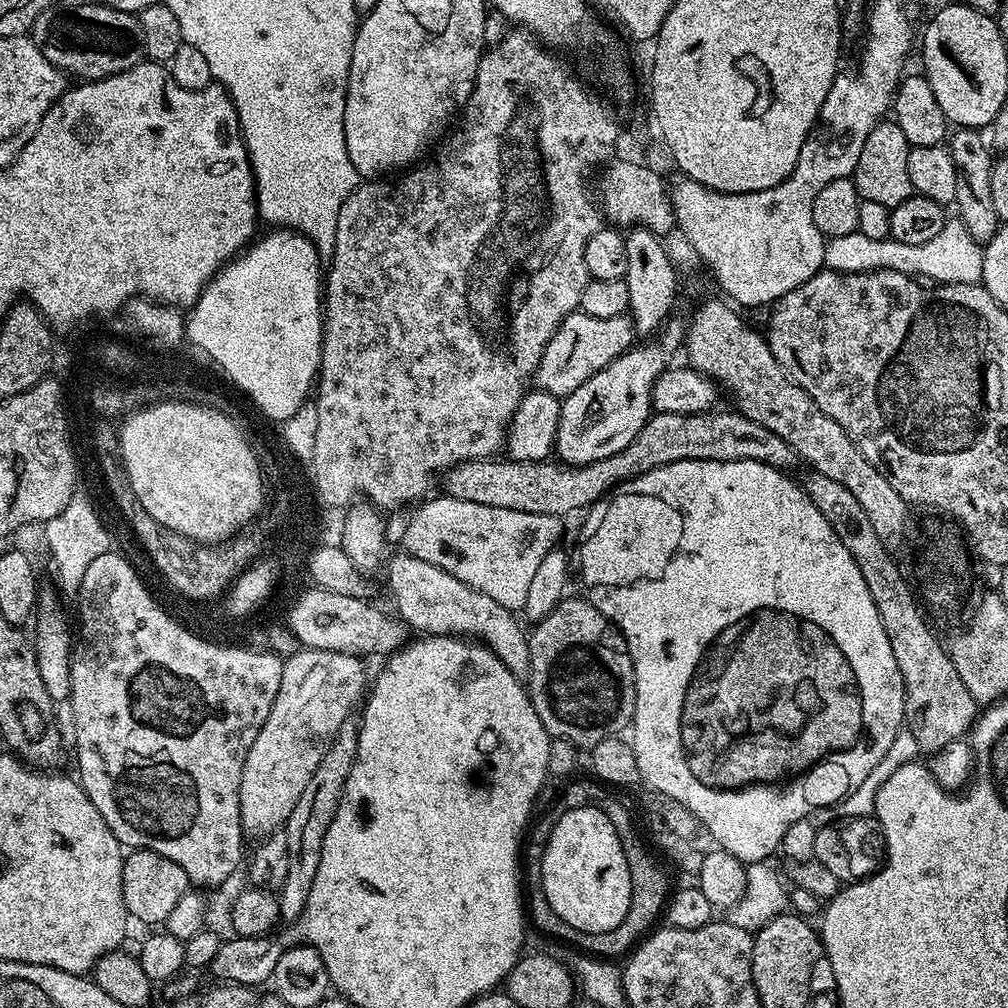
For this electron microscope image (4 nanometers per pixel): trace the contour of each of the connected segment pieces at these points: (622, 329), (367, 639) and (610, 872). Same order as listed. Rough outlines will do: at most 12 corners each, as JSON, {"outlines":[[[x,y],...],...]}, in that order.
{"outlines":[[[632,317],[560,323],[535,387],[561,398],[633,347]],[[308,586],[286,625],[303,647],[384,658],[403,620]],[[595,806],[554,820],[541,860],[550,910],[579,932],[614,930],[632,871]]]}

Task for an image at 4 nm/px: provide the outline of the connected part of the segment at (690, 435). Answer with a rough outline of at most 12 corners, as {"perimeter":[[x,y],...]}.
{"perimeter":[[739,410],[656,412],[589,464],[489,458],[443,473],[454,499],[568,518],[683,460],[801,458]]}

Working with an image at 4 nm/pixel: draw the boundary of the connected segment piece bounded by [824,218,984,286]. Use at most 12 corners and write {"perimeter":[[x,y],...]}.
{"perimeter":[[959,219],[918,246],[857,230],[824,245],[833,272],[979,284],[984,250]]}

